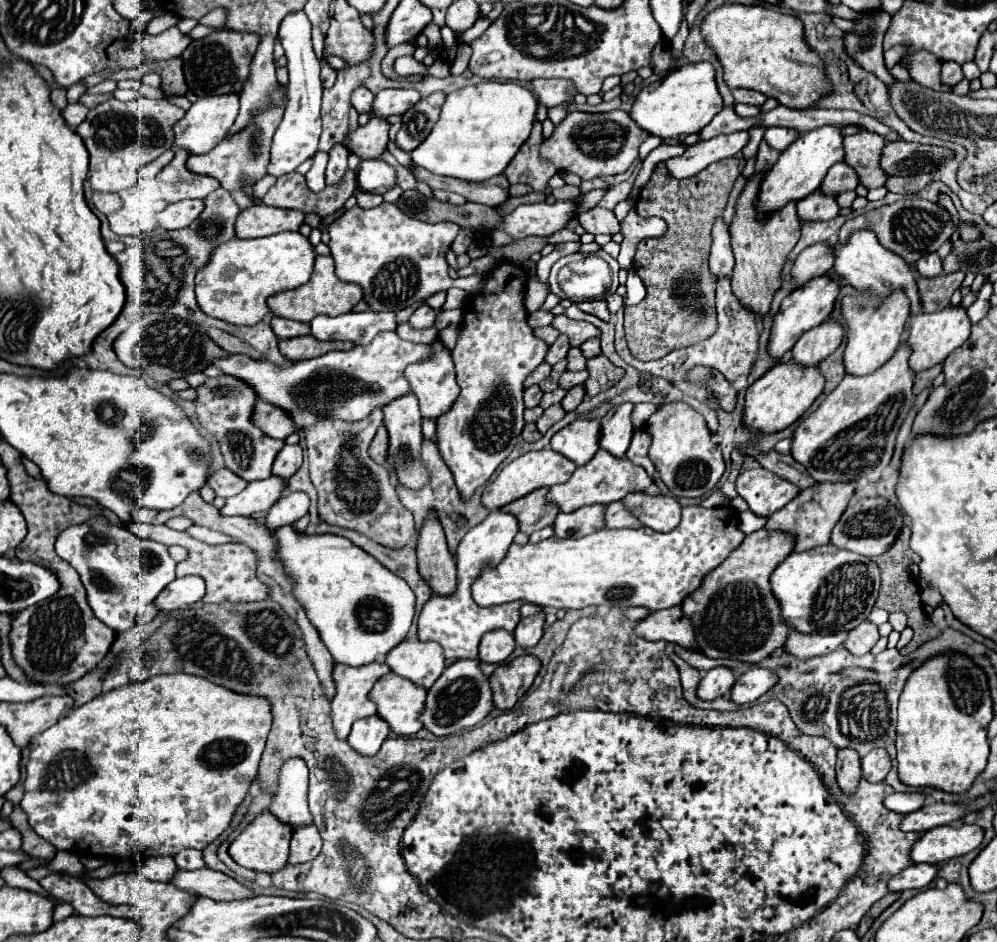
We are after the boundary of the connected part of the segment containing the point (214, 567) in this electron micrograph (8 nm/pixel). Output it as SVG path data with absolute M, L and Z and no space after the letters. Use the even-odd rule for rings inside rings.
M129 524L129 530L139 536L139 538L147 538L147 540L155 540L161 544L179 544L187 550L187 558L183 562L177 564L177 576L187 576L187 574L197 574L203 576L205 584L207 584L207 592L203 602L213 602L213 604L221 604L221 602L253 602L253 600L263 600L267 598L265 586L257 580L255 574L255 562L257 556L253 556L253 550L245 548L245 544L205 544L199 542L195 538L191 538L187 532L177 532L171 528L163 528L161 526L153 526L153 524Z

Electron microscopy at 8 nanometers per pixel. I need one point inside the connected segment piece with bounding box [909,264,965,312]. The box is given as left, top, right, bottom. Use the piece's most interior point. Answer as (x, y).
(935, 293)

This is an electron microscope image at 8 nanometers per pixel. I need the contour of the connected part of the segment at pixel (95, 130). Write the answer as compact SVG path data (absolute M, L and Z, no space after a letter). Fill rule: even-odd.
M111 98L99 106L95 106L85 122L81 122L75 130L81 134L87 150L89 150L89 186L95 192L121 192L131 188L139 178L139 168L151 160L155 160L159 154L169 150L173 146L173 126L185 116L185 110L169 104L167 100L147 100L137 98L133 102L121 102L117 98Z

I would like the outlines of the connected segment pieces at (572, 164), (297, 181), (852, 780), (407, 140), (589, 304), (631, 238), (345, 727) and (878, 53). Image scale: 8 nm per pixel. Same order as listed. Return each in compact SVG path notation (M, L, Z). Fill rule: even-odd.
M623 110L601 114L569 112L561 124L555 126L551 138L541 144L541 158L551 162L561 172L573 172L581 180L605 178L625 172L639 156L639 146L649 134L629 118Z
M347 170L337 184L327 186L321 192L311 192L309 186L305 184L305 176L291 172L277 178L275 186L271 186L271 190L263 196L263 204L291 208L299 212L315 212L321 218L325 218L335 210L343 208L343 204L355 190L357 176L353 170Z
M851 748L839 750L839 756L837 756L839 786L845 792L855 792L859 778L861 778L861 756Z
M433 92L427 98L421 98L413 108L409 108L403 114L403 126L397 134L395 144L405 152L417 148L429 136L433 124L439 120L443 102L445 102L445 92Z
M587 300L587 302L579 302L577 304L583 312L589 312L589 314L595 314L599 316L601 320L609 320L609 306L607 306L607 300Z
M631 210L625 216L625 220L621 222L623 242L621 242L621 252L619 252L619 258L617 258L619 266L631 268L637 244L645 238L661 236L661 234L665 234L665 230L667 230L667 222L663 218L641 218L641 216L635 214L635 210Z
M335 664L333 680L337 684L337 694L331 700L331 720L333 730L339 740L345 740L351 732L351 726L359 718L377 714L375 704L367 698L373 684L389 672L387 664L367 664L361 668L349 668Z
M883 8L875 12L859 12L859 20L853 22L853 32L845 32L845 52L853 58L863 70L873 72L885 84L893 84L895 78L887 72L883 64L883 36L889 26L889 12Z

